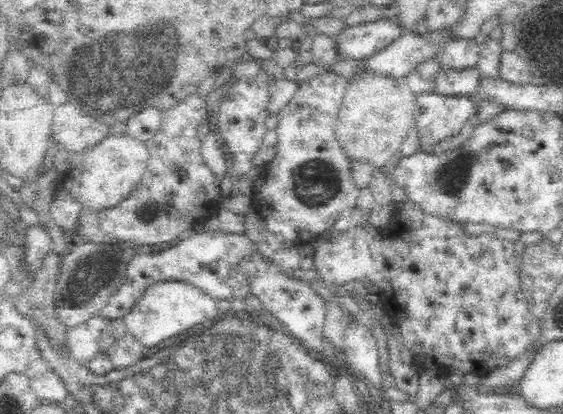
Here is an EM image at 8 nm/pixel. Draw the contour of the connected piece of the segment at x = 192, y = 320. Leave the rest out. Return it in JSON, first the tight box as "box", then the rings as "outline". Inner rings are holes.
{"box":[120,280,225,349],"outline":[[[166,280],[150,283],[132,303],[130,311],[120,317],[120,322],[124,333],[132,335],[142,347],[156,349],[166,343],[166,339],[174,338],[188,327],[214,321],[224,309],[225,306],[196,286],[184,281]]]}

